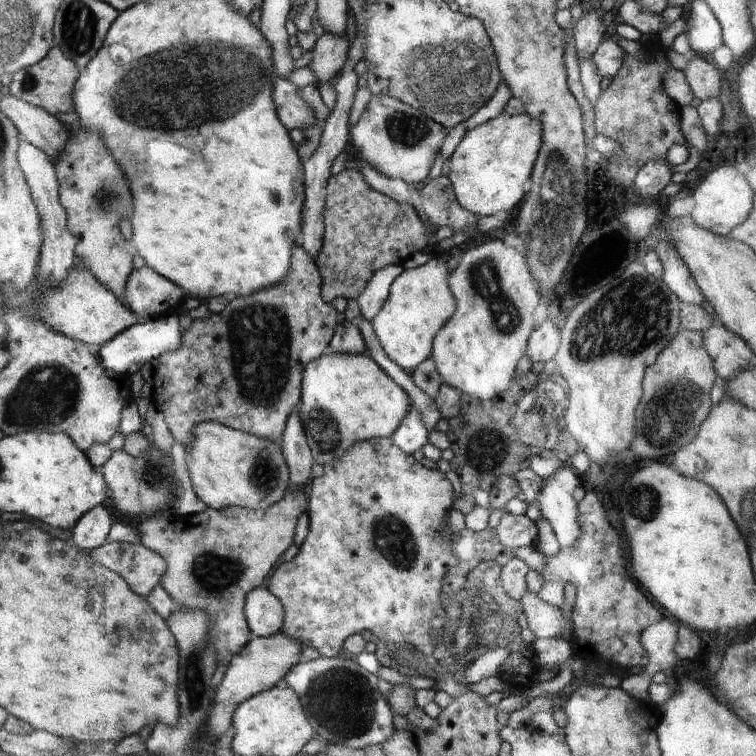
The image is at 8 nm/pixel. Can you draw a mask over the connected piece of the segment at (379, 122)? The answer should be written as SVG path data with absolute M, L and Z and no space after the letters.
M373 95L362 118L350 131L350 145L384 176L398 177L409 185L420 187L427 181L445 134L446 129L425 112L394 97Z

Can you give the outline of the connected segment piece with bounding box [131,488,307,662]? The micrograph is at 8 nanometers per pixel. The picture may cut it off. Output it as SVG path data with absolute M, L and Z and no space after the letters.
M288 488L285 495L267 509L245 509L232 505L220 510L206 507L198 514L185 515L175 510L166 510L138 519L135 529L131 529L134 541L157 552L166 561L166 570L159 583L176 604L206 611L211 616L209 639L219 662L237 655L248 642L251 630L244 614L246 597L264 582L280 556L293 544L297 518L307 508L306 494L304 491L290 493Z

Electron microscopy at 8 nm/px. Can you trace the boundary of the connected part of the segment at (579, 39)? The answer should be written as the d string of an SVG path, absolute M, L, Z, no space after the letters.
M602 10L588 12L573 26L573 39L576 47L576 54L581 60L587 61L596 52L601 40L605 37L606 29L600 24Z

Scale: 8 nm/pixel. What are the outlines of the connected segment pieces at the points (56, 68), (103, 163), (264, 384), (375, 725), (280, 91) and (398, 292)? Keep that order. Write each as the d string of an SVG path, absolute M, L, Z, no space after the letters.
M52 46L40 62L16 71L11 84L6 89L8 94L28 104L43 108L48 114L73 112L73 86L81 73L76 64L65 57L60 47Z
M80 129L78 134L69 134L69 143L56 165L55 173L59 182L59 201L67 214L67 227L75 236L77 243L75 255L82 259L82 266L88 269L100 284L103 284L116 298L126 306L125 286L132 272L132 250L126 245L127 240L120 233L119 222L129 219L131 213L130 192L126 180L112 160L110 152L101 139L98 131Z
M296 242L293 246L291 259L291 269L280 283L257 290L248 296L234 296L230 298L230 302L222 312L212 313L211 316L203 319L196 319L190 328L183 330L182 346L177 351L162 353L158 360L155 361L151 402L156 409L164 414L166 424L176 442L180 442L184 446L189 445L189 442L193 439L194 425L202 421L214 421L250 435L256 434L256 436L262 436L262 438L268 438L273 441L280 440L280 436L285 431L288 417L299 406L304 367L311 360L320 358L328 351L329 342L337 327L336 316L338 316L335 306L332 303L327 303L322 298L321 276L313 256L309 255L299 242Z
M342 657L300 660L284 675L285 684L298 695L315 736L328 744L351 749L382 745L395 731L391 706L379 691L376 674Z
M276 76L272 88L276 114L288 131L292 129L303 130L305 126L313 121L311 110L300 98L299 88L296 85L288 79Z
M441 258L430 259L413 269L403 269L394 279L380 312L370 321L386 356L404 370L411 372L431 356L436 333L456 310L449 274Z

